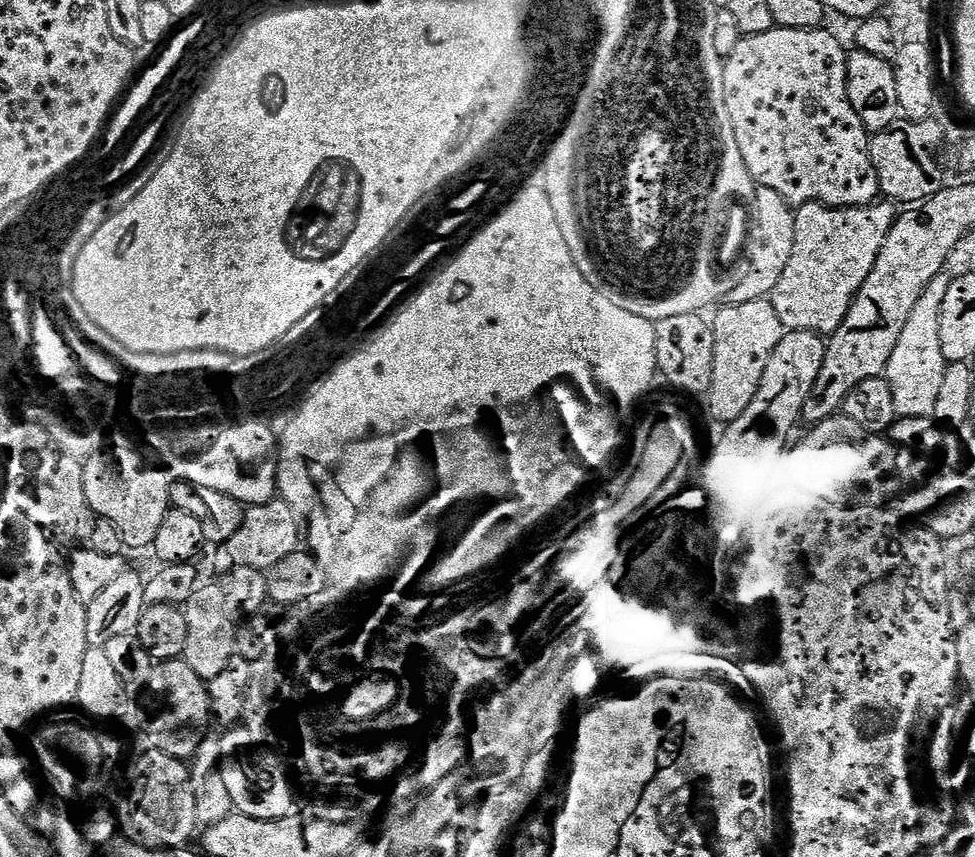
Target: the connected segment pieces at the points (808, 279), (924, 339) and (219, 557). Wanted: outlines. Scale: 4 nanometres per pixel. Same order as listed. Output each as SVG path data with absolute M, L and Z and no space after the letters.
M813 202L810 204L801 204L795 209L794 251L790 253L790 262L786 262L786 270L782 270L782 278L778 278L778 286L774 286L774 290L770 294L772 305L778 310L778 318L783 322L785 329L794 332L831 334L834 330L838 330L838 326L842 326L842 318L846 318L846 314L852 305L852 299L858 294L862 282L866 282L866 278L870 275L870 270L874 270L874 262L878 258L878 250L882 250L882 242L886 242L886 234L890 234L890 226L897 218L897 205L892 202L884 203L888 204L877 202L874 204L863 204L857 208L838 208L819 202Z
M945 270L926 286L922 298L914 305L914 314L906 322L906 330L902 330L902 338L894 348L887 363L885 377L894 390L895 410L899 417L933 417L936 412L938 394L942 387L942 374L946 361L942 354L942 337L940 335L940 315L942 302L946 302L946 290L950 290L950 282L954 279L951 271Z
M277 498L265 504L253 504L245 511L242 526L238 526L235 534L219 545L216 552L216 564L221 573L227 574L238 566L254 566L270 570L282 558L290 558L290 554L302 548L302 516L287 500Z

